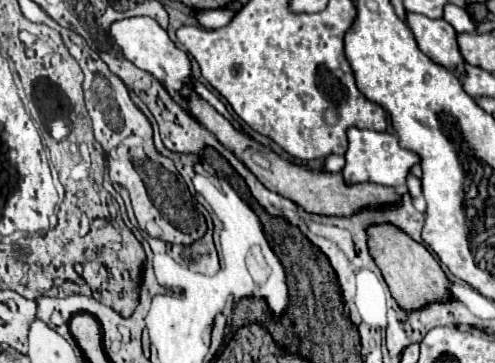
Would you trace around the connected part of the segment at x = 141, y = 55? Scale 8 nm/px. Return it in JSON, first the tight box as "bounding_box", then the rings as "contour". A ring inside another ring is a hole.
{"bounding_box":[110,16,194,108],"contour":[[[140,16],[140,18],[126,18],[126,20],[120,20],[120,22],[114,22],[110,26],[110,34],[112,38],[116,40],[116,44],[122,48],[122,54],[134,62],[138,68],[154,74],[164,86],[166,90],[170,92],[170,96],[174,100],[178,100],[184,108],[184,96],[182,96],[182,88],[188,86],[192,88],[194,84],[194,76],[192,76],[192,62],[190,62],[190,56],[180,50],[166,34],[164,28],[158,26],[158,22],[154,18],[146,18],[146,16]]]}

